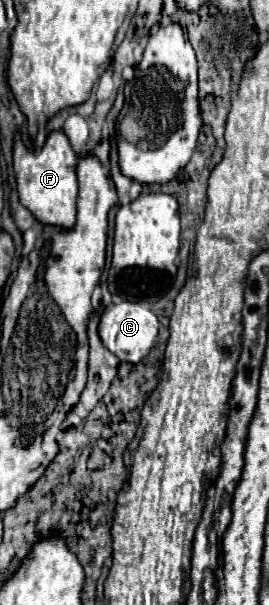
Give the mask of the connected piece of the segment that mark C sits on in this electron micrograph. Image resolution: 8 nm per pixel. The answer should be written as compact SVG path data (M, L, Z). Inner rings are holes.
M138 302L112 304L104 310L100 318L100 338L104 346L112 354L116 354L122 362L130 362L130 364L138 364L152 350L158 336L158 328L160 328L160 322L156 314Z

